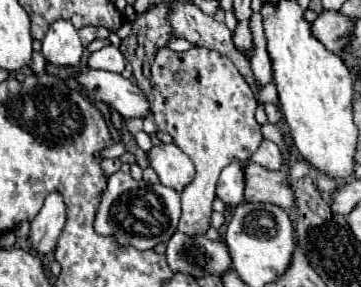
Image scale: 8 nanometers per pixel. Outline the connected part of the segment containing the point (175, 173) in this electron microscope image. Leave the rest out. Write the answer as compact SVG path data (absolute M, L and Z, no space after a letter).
M176 145L152 147L148 151L148 159L154 171L158 173L160 183L176 189L178 193L196 175L196 169L192 169L190 157L184 151L180 151Z

